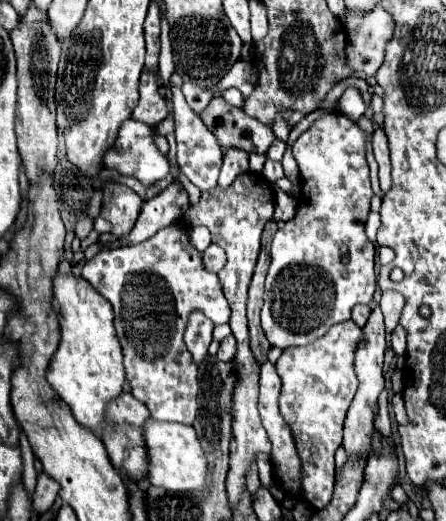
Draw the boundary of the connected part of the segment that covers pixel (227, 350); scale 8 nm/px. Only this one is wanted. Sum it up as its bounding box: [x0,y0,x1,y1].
[217,335,237,361]

